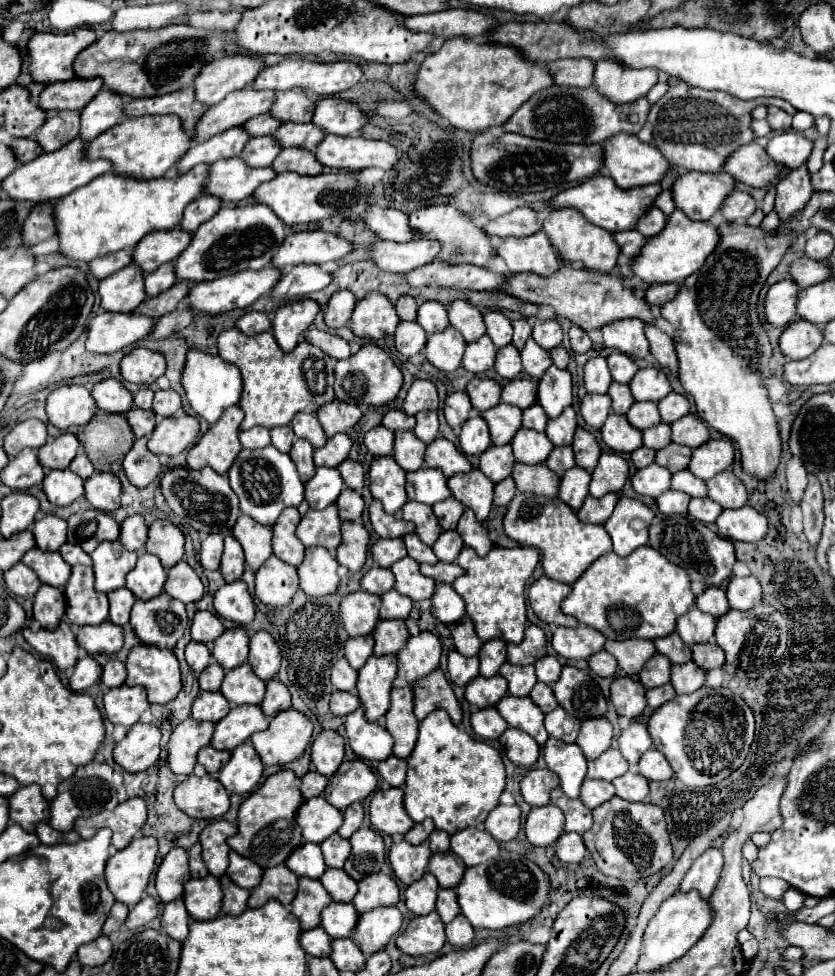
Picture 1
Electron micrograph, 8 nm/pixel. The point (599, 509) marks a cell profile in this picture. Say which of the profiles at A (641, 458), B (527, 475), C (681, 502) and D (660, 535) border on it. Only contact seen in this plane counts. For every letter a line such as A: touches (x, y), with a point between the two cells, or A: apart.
A: apart
B: apart
C: apart
D: apart

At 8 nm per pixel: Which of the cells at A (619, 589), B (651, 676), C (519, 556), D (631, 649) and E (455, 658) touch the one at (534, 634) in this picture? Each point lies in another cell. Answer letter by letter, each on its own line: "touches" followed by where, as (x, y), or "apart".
A: apart
B: apart
C: touches (521, 640)
D: apart
E: apart

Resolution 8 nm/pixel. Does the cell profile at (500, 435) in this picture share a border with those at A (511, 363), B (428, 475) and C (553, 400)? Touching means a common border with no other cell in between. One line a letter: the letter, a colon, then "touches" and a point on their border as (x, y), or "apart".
A: apart
B: apart
C: apart

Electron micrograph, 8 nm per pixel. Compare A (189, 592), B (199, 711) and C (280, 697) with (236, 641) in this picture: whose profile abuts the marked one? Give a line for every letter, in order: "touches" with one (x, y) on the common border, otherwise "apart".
A: apart
B: apart
C: apart

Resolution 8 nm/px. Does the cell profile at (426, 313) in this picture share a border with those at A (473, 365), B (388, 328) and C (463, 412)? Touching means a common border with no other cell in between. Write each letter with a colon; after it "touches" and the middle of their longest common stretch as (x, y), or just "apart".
A: apart
B: apart
C: apart

